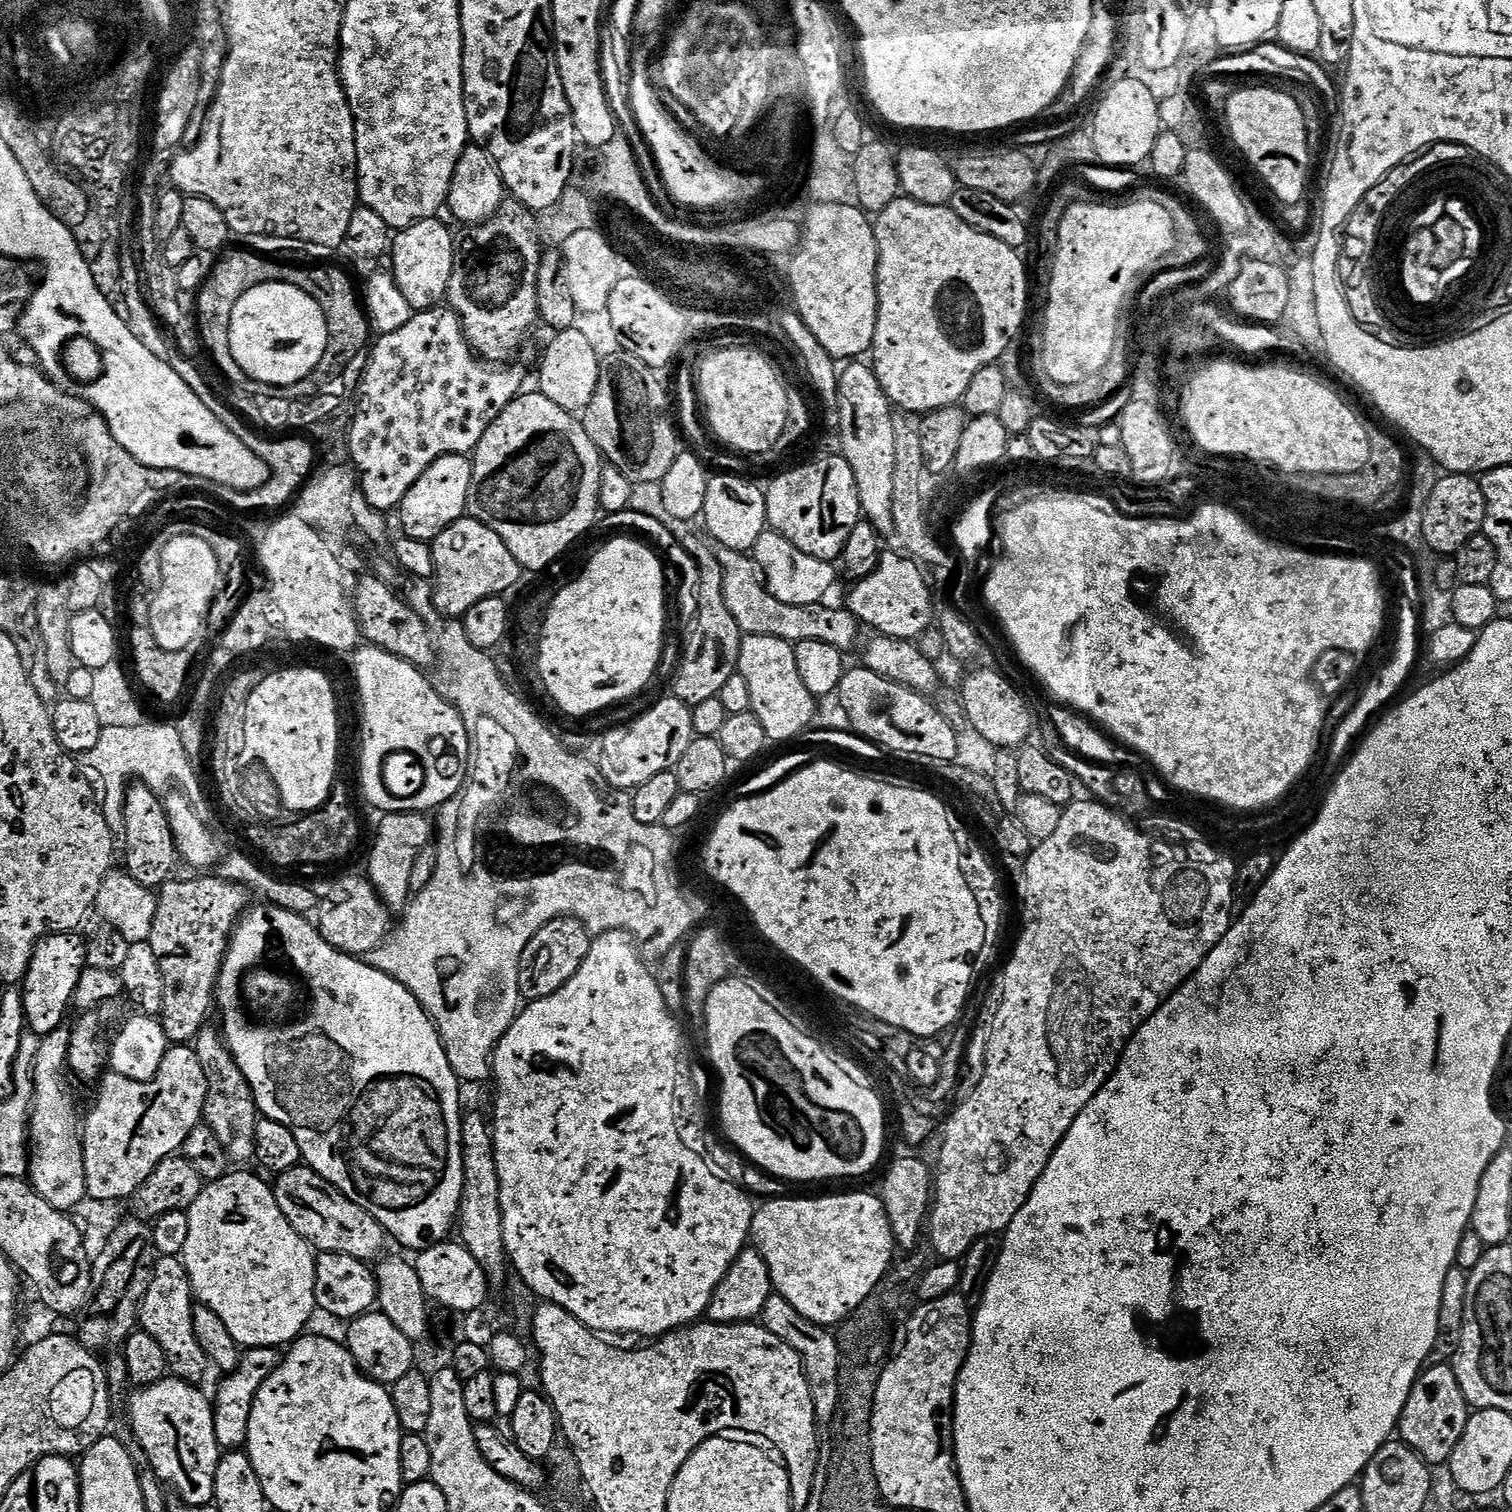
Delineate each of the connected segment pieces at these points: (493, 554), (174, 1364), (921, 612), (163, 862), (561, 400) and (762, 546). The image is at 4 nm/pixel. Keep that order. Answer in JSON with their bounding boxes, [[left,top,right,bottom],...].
[[431,518,521,618],[138,1256,210,1385],[846,551,936,642],[122,782,178,890],[538,327,602,414],[754,530,836,606]]

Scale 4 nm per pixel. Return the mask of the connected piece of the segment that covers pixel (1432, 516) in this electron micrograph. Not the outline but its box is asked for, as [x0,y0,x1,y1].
[1422,474,1486,558]

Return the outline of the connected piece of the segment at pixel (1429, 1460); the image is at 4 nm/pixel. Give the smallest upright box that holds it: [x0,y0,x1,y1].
[1398,1363,1470,1466]

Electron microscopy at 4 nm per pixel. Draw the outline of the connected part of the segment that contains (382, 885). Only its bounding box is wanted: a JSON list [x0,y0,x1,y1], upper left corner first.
[366,812,434,910]

